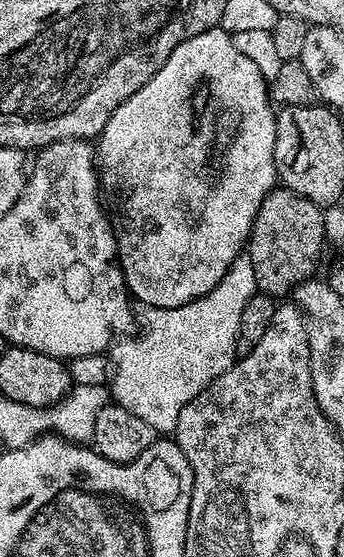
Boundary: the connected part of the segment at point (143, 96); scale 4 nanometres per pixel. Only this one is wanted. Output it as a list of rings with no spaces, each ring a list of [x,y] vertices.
[[[222,28],[208,29],[199,35],[189,37],[183,43],[179,43],[179,47],[175,47],[175,51],[171,51],[171,55],[167,59],[167,63],[163,63],[163,67],[159,67],[159,71],[155,71],[155,75],[151,79],[147,79],[147,83],[143,83],[143,87],[139,87],[139,91],[135,91],[135,95],[131,95],[131,99],[127,99],[119,107],[115,107],[115,111],[111,115],[111,119],[107,119],[107,127],[101,132],[101,136],[95,141],[95,156],[99,166],[99,184],[106,194],[113,196],[113,205],[117,210],[112,210],[111,220],[113,223],[113,233],[117,236],[117,260],[121,262],[121,270],[125,276],[125,285],[129,288],[130,294],[134,298],[137,297],[149,309],[174,309],[175,307],[183,307],[187,303],[191,303],[195,299],[205,297],[210,291],[217,287],[217,284],[224,281],[227,271],[233,266],[236,257],[242,256],[243,250],[246,248],[249,236],[253,230],[253,224],[257,218],[259,207],[263,203],[263,199],[267,199],[267,195],[278,184],[277,164],[275,163],[275,123],[277,122],[277,114],[275,112],[274,102],[271,100],[271,85],[261,74],[261,69],[236,45],[234,38],[226,33]]]

